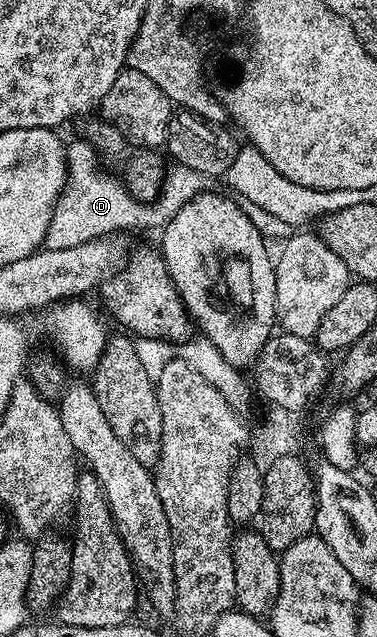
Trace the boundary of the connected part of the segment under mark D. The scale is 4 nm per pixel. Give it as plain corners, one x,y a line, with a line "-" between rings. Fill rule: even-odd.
69,141
66,147
66,186
53,210
44,246
64,250
83,245
96,237
128,231
132,228
160,230
172,220
180,209
205,191
206,180
198,171
182,165
173,165
165,173
162,189
154,201
140,201
126,188
125,183
98,171
97,148
88,141
-
128,229
128,230
126,230

